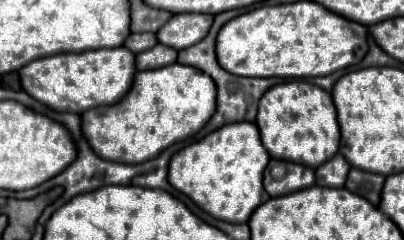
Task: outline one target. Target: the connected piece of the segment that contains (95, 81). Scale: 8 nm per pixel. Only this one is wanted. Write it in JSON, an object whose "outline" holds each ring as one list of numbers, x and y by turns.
{"outline":[[125,47,95,49,85,53,61,53,35,59,19,71,21,89,57,113,83,113,93,107,117,103,125,97,135,75,135,55]]}

